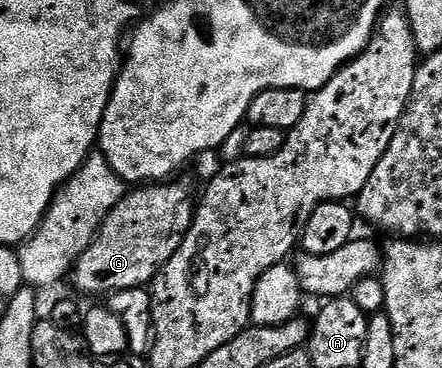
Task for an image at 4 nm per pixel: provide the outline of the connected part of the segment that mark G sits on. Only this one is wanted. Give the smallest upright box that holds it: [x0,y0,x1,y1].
[73,181,197,296]

